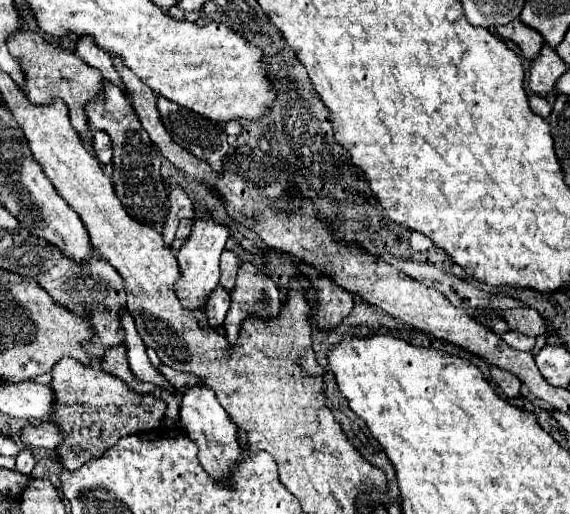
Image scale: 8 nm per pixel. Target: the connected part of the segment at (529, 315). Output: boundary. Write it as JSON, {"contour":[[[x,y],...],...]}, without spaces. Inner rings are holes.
{"contour":[[[517,308],[517,310],[503,310],[499,312],[511,330],[527,334],[527,336],[539,336],[545,332],[543,318],[535,308]]]}

